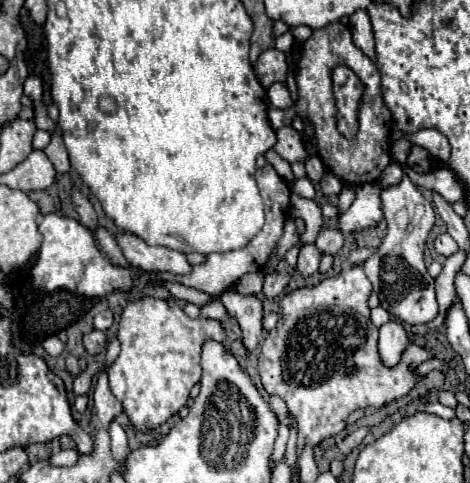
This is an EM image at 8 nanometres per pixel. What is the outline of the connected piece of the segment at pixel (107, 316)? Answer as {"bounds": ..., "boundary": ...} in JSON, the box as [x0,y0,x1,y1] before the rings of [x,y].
{"bounds":[94,310,114,332],"boundary":[[[104,310],[104,312],[94,316],[94,328],[96,330],[104,330],[106,332],[112,326],[112,322],[114,322],[114,316],[112,316],[110,310]]]}

